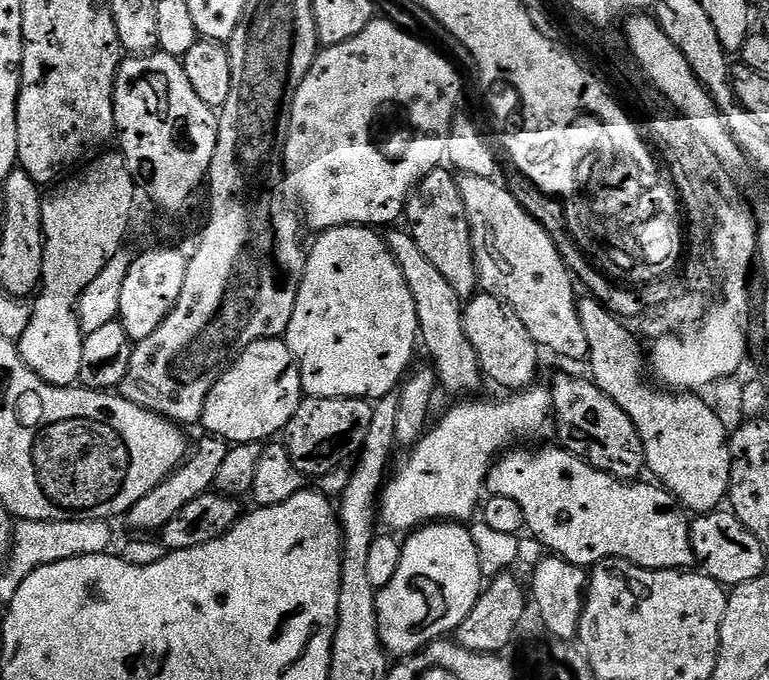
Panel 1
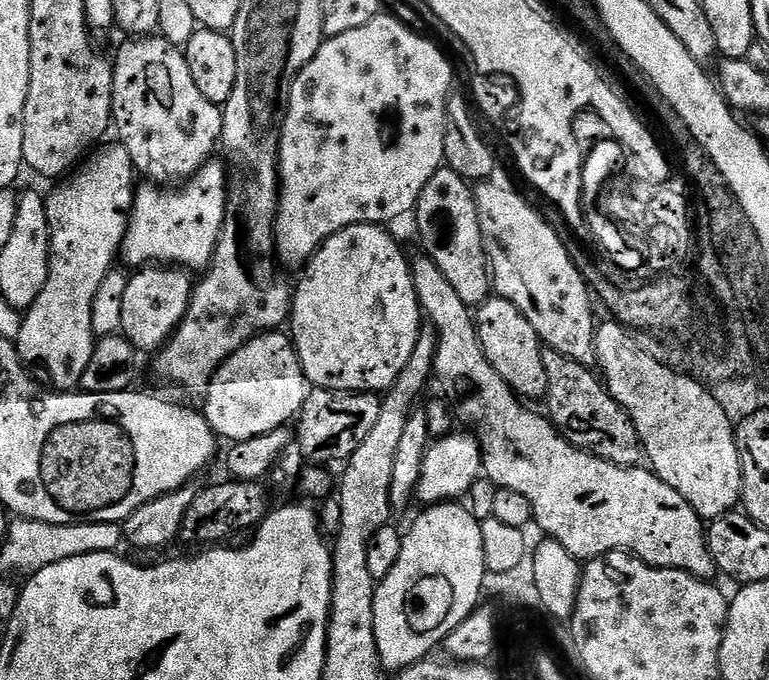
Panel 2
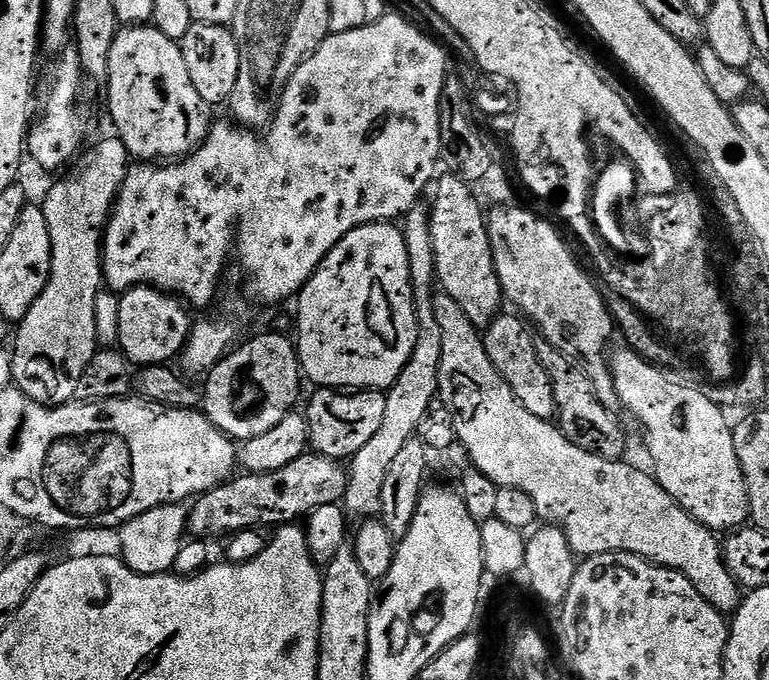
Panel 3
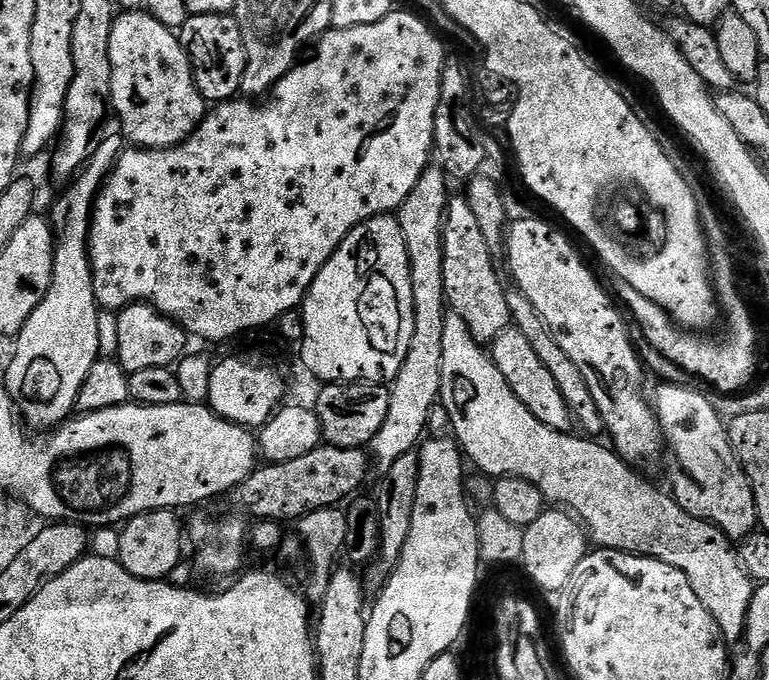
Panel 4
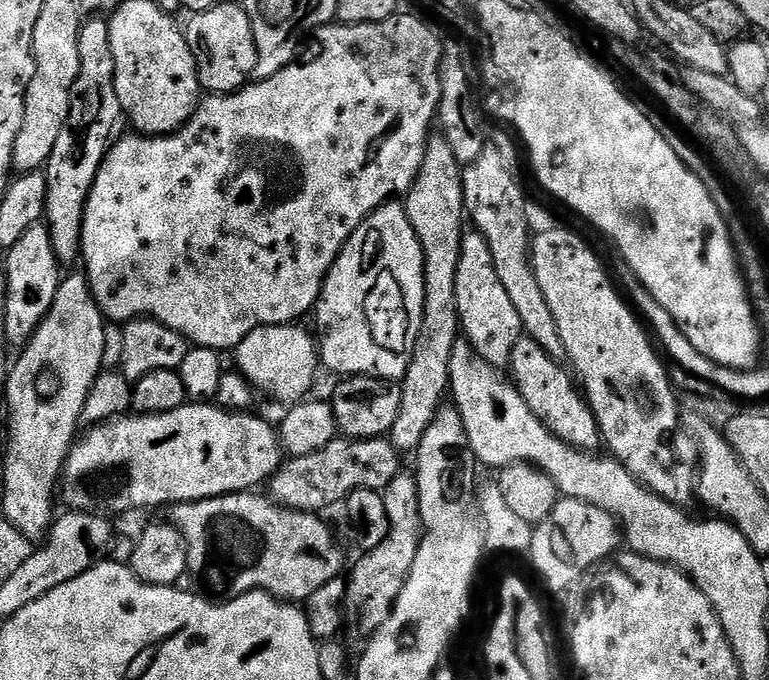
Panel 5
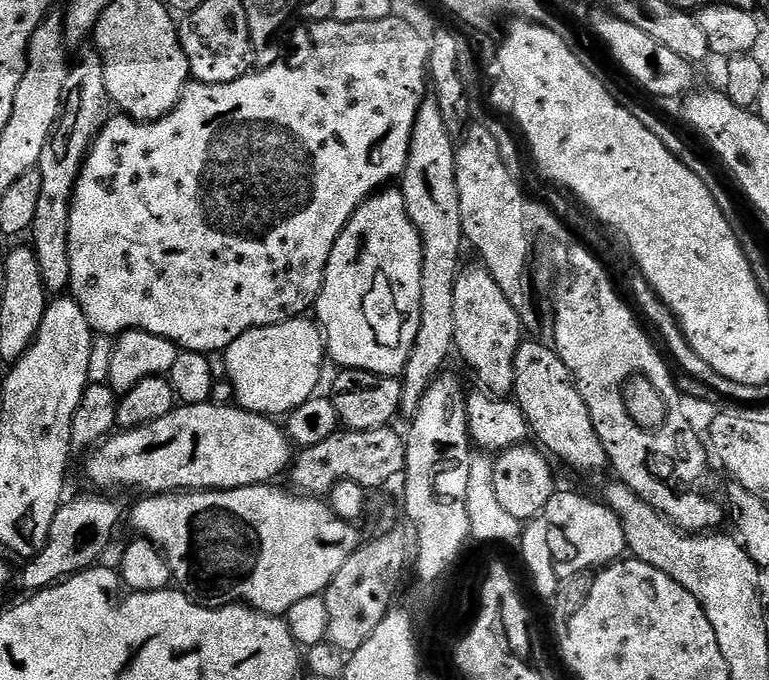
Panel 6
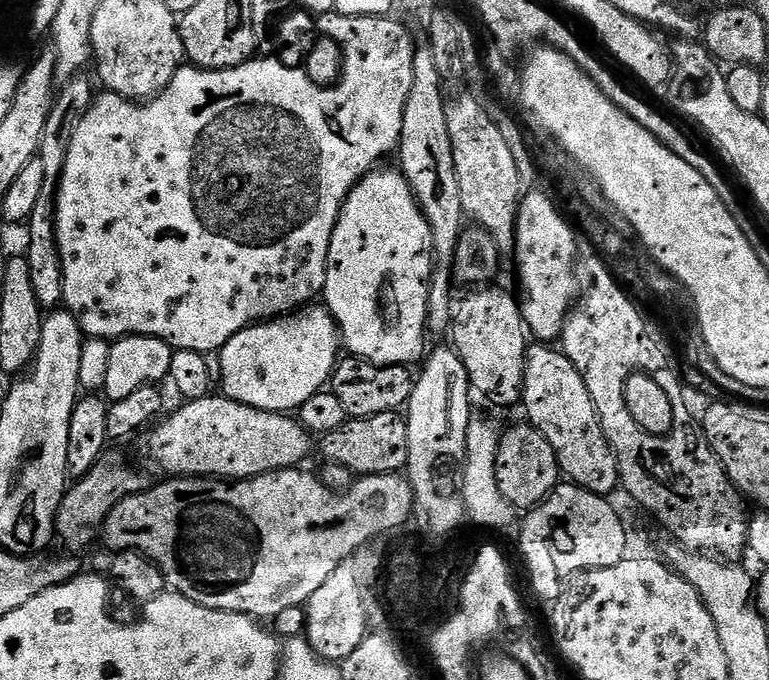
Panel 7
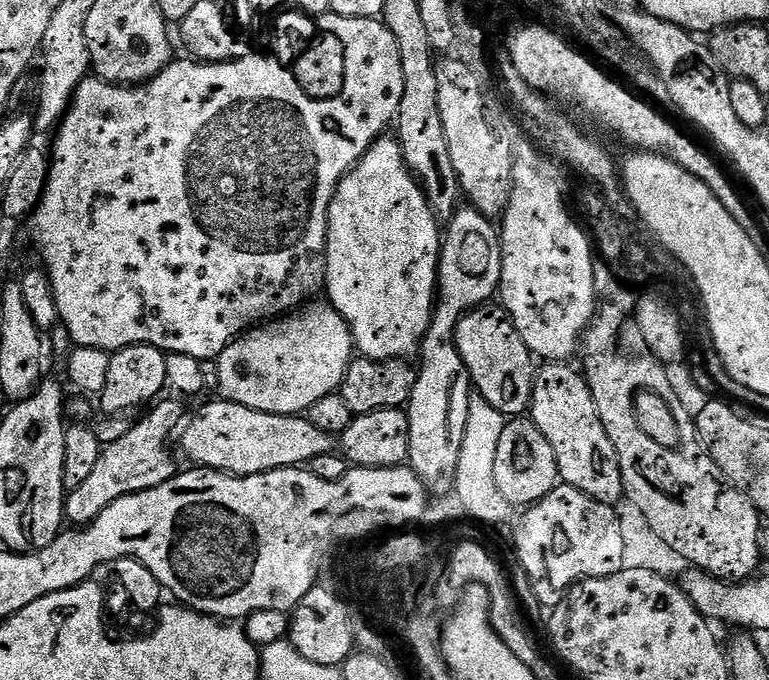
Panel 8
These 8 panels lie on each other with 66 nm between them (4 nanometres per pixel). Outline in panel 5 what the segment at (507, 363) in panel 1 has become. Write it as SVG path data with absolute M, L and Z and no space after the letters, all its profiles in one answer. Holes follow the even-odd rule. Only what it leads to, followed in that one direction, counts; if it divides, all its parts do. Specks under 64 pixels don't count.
M527 338L520 341L512 348L508 356L508 368L512 371L510 383L520 395L525 407L537 416L548 431L565 444L571 446L583 445L584 436L593 435L594 421L591 409L588 407L585 397L574 387L573 381L564 374L556 365L557 361L544 352L538 342Z

